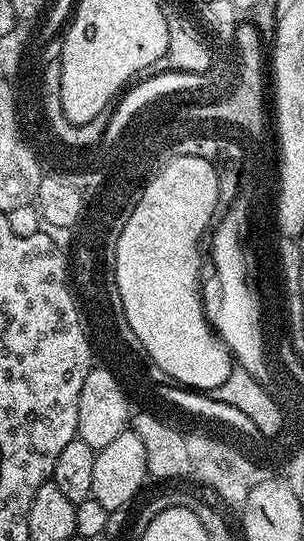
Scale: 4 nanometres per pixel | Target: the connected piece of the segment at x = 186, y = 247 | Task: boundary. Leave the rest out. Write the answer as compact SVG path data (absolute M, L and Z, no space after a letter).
M197 156L174 158L174 162L170 162L153 184L147 187L143 202L138 205L134 214L130 214L130 222L123 227L121 237L118 238L118 246L116 247L118 294L122 298L122 310L126 310L126 322L130 322L130 330L134 330L134 334L138 334L138 342L142 342L146 353L150 354L150 357L160 367L160 372L163 375L168 375L166 377L169 381L175 382L177 385L189 390L211 390L222 386L222 382L226 382L226 378L234 367L231 352L224 345L223 340L216 335L205 315L204 301L202 299L202 278L200 280L200 239L203 238L204 231L206 231L206 236L210 225L213 223L214 209L212 208L212 203L220 200L216 197L217 191L216 171L210 162L206 162L206 158L198 158Z

